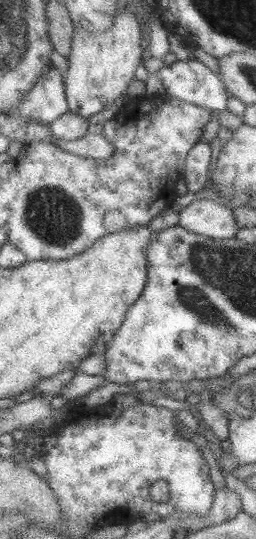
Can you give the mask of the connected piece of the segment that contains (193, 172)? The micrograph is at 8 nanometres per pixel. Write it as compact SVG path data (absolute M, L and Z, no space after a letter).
M202 140L191 151L186 162L183 177L189 191L195 193L205 188L210 176L210 166L212 166L212 148L210 143Z

